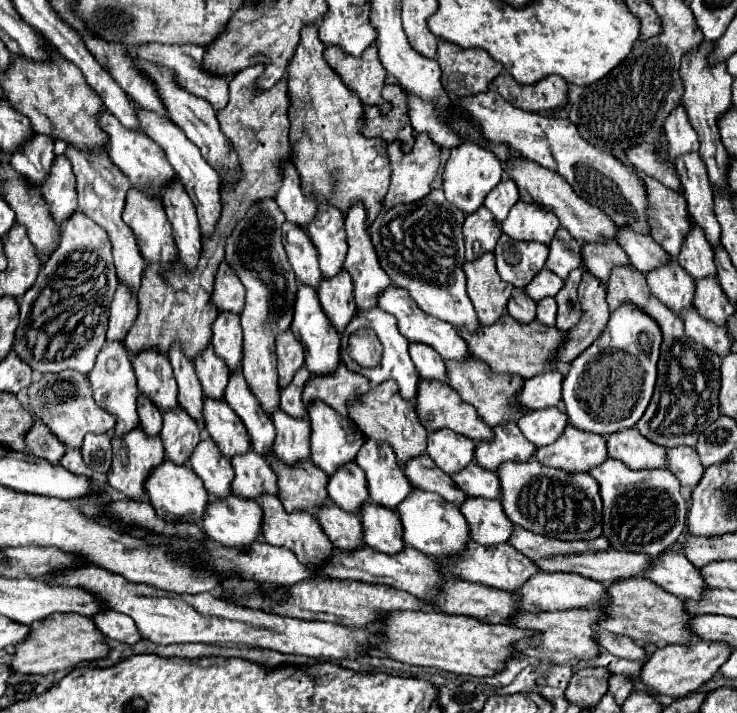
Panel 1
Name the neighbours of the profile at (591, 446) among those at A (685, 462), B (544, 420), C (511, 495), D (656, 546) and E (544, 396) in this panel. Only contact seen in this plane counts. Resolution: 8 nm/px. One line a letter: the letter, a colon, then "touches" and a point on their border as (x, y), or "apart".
A: apart
B: touches (554, 440)
C: touches (558, 467)
D: touches (598, 464)
E: apart

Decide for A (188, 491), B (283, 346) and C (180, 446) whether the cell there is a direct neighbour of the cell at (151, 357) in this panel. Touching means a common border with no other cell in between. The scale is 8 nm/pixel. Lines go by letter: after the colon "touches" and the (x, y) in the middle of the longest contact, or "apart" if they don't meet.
A: apart
B: apart
C: touches (170, 409)

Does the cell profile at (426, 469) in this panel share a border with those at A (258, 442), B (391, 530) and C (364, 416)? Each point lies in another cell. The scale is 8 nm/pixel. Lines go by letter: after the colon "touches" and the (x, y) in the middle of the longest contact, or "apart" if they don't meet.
A: apart
B: apart
C: touches (412, 457)

